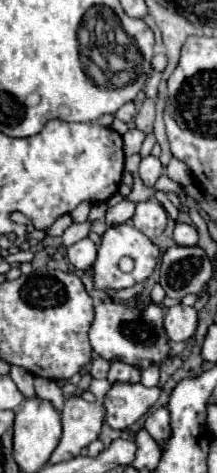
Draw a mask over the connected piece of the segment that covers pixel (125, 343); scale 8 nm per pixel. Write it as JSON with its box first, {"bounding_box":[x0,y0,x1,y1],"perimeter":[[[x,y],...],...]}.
{"bounding_box":[89,301,171,369],"perimeter":[[[109,301],[109,303],[97,303],[95,307],[95,321],[89,329],[89,341],[93,351],[107,359],[107,361],[123,361],[141,369],[147,369],[151,365],[161,365],[169,359],[171,347],[167,333],[163,329],[163,317],[165,309],[159,303],[149,303],[141,311],[131,309],[125,303]]]}

